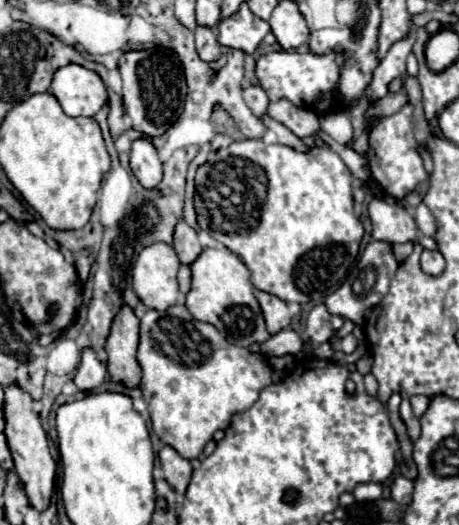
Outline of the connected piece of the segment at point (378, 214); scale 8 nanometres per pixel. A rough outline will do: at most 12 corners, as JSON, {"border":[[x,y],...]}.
{"border":[[368,204],[372,236],[400,244],[416,240],[414,218],[400,204]]}

